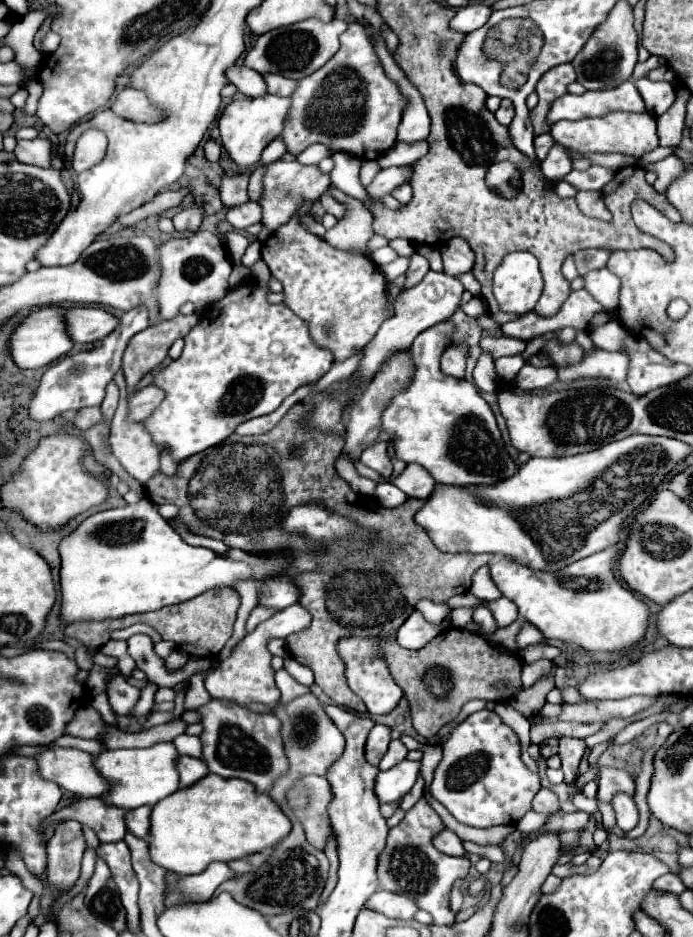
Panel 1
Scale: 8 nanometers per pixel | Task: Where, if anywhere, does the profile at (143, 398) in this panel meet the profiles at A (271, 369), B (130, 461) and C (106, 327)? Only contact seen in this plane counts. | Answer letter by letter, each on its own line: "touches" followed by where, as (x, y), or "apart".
A: touches (160, 403)
B: touches (127, 412)
C: apart

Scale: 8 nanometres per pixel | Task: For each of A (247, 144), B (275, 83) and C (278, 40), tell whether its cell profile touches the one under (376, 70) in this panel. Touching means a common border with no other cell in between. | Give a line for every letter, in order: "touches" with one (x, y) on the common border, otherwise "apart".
A: touches (285, 117)
B: touches (295, 88)
C: touches (330, 57)

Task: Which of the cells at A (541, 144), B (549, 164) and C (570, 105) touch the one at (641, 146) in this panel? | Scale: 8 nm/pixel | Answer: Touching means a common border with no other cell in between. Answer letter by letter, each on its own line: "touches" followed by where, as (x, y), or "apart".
A: touches (552, 136)
B: touches (560, 144)
C: touches (602, 115)

